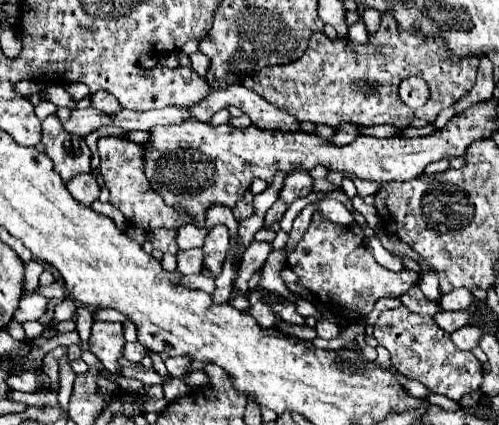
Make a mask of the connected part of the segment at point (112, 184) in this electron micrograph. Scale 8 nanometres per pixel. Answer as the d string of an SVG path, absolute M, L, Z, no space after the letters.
M102 136L98 138L98 154L100 154L100 172L104 178L104 186L110 190L110 204L116 206L126 220L144 230L150 232L154 228L172 228L178 230L182 224L192 224L192 218L174 208L168 206L162 196L150 186L148 178L144 176L144 144L136 144L128 138L118 138L118 136Z

